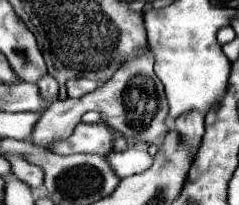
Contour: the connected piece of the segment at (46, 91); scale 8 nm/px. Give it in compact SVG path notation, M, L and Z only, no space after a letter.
M43 76L39 82L37 82L37 86L39 86L39 92L41 92L41 96L45 98L45 108L47 106L51 106L55 100L57 100L57 90L59 90L59 86L57 86L57 80L53 78L53 76Z

